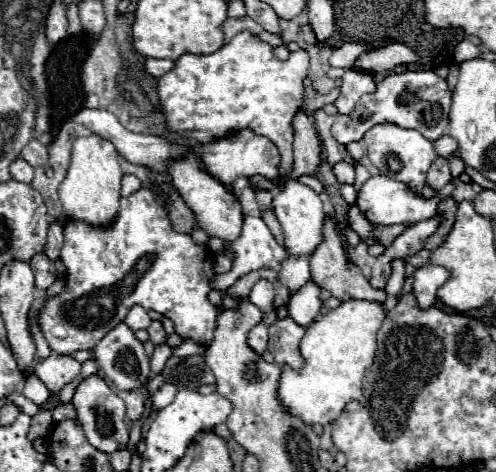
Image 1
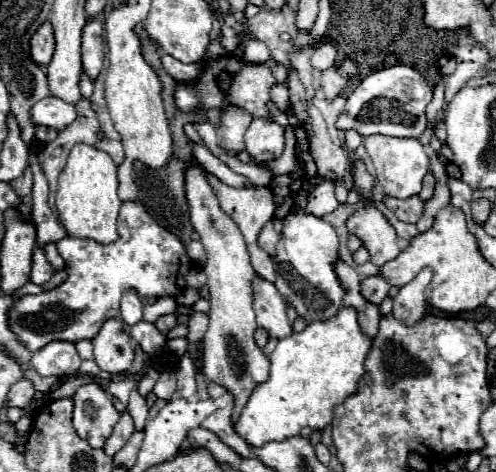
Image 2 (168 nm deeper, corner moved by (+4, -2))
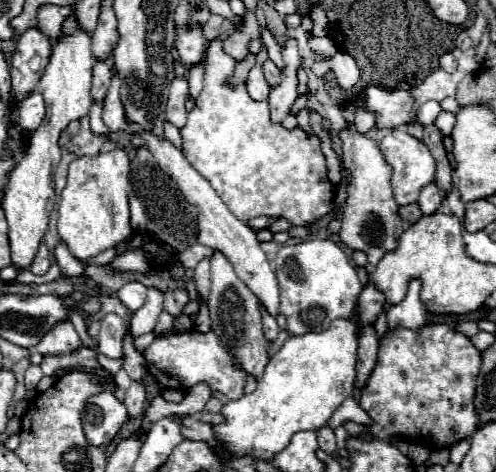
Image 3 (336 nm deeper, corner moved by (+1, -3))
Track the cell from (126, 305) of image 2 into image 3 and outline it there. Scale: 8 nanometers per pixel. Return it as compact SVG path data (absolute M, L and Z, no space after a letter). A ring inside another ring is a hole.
M129 281L117 291L117 297L131 313L135 313L145 303L145 293L147 293L145 285L141 285L139 281Z

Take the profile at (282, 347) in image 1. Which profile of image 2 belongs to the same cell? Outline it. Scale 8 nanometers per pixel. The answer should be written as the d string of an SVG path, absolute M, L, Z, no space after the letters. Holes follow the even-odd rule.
M254 278L254 312L260 328L268 330L270 338L288 338L292 336L292 322L286 316L286 304L274 284L264 278Z

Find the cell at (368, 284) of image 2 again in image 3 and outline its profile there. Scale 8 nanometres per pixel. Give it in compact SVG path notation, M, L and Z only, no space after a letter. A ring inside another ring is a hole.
M367 285L363 289L363 293L359 295L359 313L357 313L357 325L359 327L367 327L373 325L377 315L383 311L385 305L385 297L381 291L377 291L373 285Z

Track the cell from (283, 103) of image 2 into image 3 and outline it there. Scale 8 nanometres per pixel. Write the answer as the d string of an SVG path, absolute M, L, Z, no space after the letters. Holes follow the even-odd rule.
M267 59L267 61L265 61L263 71L265 71L265 79L267 79L267 83L269 83L269 85L277 85L277 83L281 81L281 71L277 69L277 65L275 65L271 59Z

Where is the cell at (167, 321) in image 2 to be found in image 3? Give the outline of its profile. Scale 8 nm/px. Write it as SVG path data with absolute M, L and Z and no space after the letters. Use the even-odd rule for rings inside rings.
M187 289L167 291L167 293L165 293L165 311L171 313L173 317L177 317L177 315L183 311L183 307L187 305L187 301L189 301Z

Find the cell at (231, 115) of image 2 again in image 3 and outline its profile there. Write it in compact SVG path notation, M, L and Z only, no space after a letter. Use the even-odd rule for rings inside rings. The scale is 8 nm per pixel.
M211 41L205 67L203 91L195 99L195 107L189 111L185 127L181 127L181 153L185 159L211 183L231 213L249 221L253 217L283 217L291 225L309 227L323 215L335 211L335 185L327 177L327 163L321 151L321 139L313 133L305 133L301 127L285 129L281 123L271 123L269 103L255 101L245 89L245 83L231 83L235 59L223 53L221 41Z

